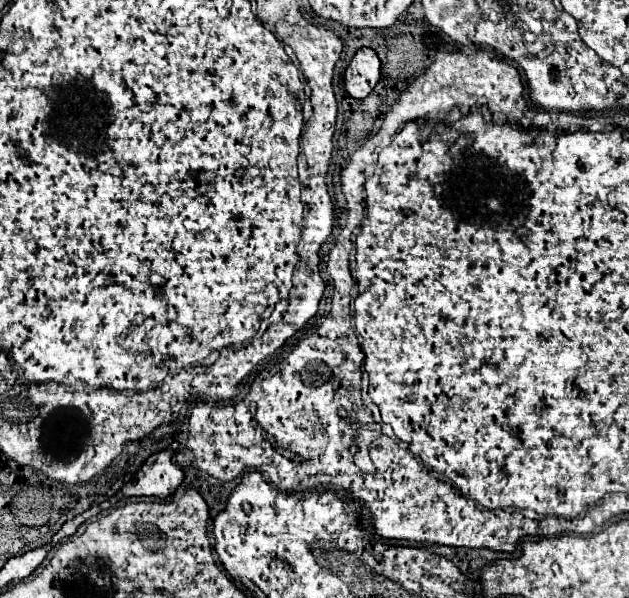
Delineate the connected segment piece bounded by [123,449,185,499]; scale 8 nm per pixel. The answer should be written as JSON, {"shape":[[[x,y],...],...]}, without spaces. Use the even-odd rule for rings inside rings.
{"shape":[[[159,451],[151,455],[135,475],[135,483],[123,489],[125,497],[159,497],[165,499],[175,493],[183,481],[183,469],[173,459],[171,451]]]}

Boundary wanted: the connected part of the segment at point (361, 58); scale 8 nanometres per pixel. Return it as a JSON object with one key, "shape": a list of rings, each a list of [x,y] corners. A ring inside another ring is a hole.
{"shape":[[[363,47],[355,53],[353,61],[345,71],[345,89],[355,99],[365,99],[379,81],[379,57],[373,49]]]}

